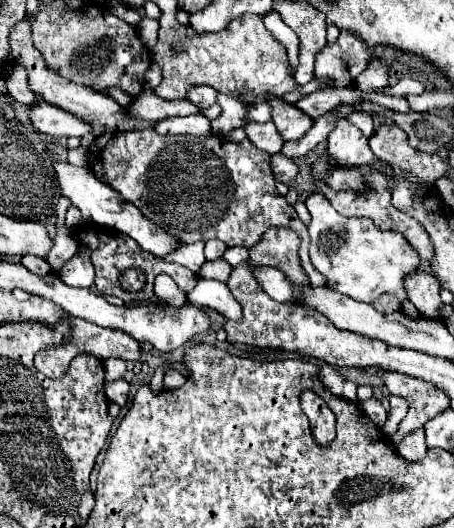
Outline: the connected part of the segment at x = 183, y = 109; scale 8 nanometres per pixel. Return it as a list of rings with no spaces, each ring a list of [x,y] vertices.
[[[144,90],[134,100],[134,106],[126,106],[124,110],[132,118],[146,118],[146,120],[154,120],[154,122],[170,118],[170,116],[200,114],[198,106],[194,106],[186,98],[182,102],[162,102],[162,98],[158,98],[156,94],[152,94],[152,90]]]

